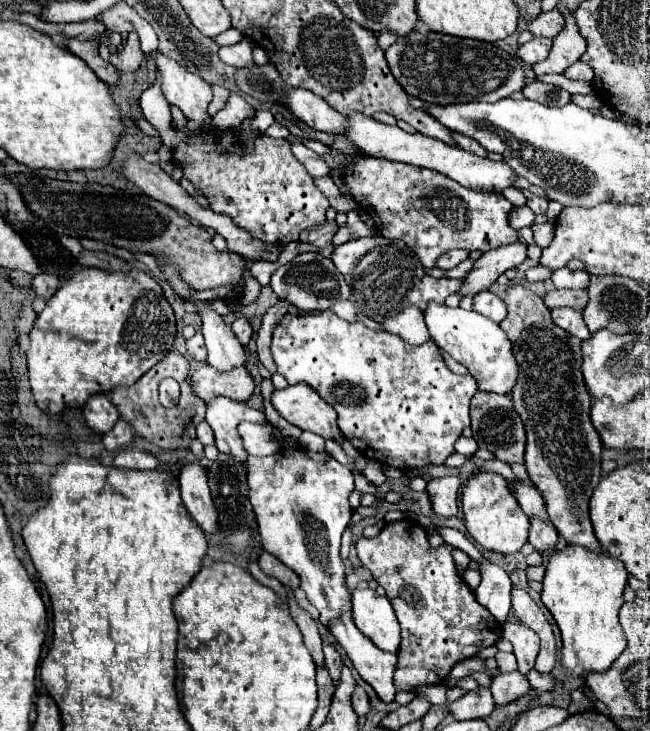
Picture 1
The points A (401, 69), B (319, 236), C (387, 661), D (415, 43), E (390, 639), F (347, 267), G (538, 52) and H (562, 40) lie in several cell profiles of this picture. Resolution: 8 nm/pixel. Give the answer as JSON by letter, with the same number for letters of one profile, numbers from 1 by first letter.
{"A":1,"B":2,"C":3,"D":1,"E":4,"F":5,"G":6,"H":7}

